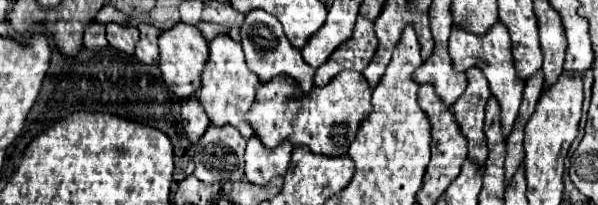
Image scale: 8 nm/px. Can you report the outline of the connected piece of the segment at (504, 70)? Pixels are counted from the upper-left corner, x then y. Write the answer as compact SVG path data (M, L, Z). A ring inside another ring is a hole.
M498 20L486 34L474 34L474 32L466 32L462 30L462 26L454 26L452 24L452 34L450 34L450 56L456 64L456 70L468 70L470 66L480 66L490 82L490 90L496 96L496 100L500 102L500 110L502 110L502 128L504 134L508 136L514 120L518 116L518 106L522 100L522 90L524 90L524 82L518 76L516 70L516 62L512 56L512 40L510 40L510 32L508 28Z

